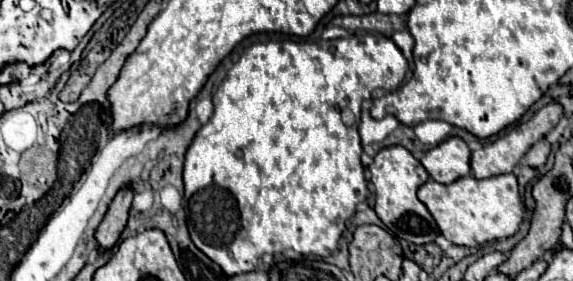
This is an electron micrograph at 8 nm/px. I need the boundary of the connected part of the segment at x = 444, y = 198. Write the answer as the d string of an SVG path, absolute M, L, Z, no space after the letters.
M512 173L488 179L474 179L472 175L466 175L450 185L442 185L434 179L428 179L418 189L418 199L428 207L442 235L448 241L464 247L478 247L486 241L512 237L518 231L518 225L524 215L518 181Z

